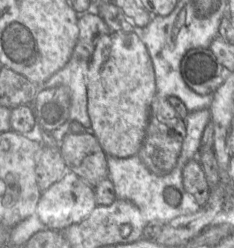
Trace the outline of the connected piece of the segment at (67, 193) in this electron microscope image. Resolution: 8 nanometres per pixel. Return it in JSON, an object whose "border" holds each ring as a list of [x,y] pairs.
{"border":[[[71,171],[41,193],[36,214],[47,229],[63,231],[87,218],[97,206],[95,190]]]}

